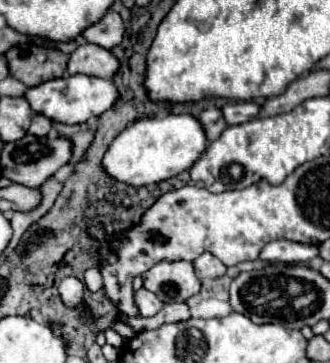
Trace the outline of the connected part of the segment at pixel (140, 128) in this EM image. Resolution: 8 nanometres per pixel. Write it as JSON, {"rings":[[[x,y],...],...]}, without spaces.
{"rings":[[[183,113],[165,115],[161,119],[141,119],[115,137],[103,157],[103,167],[111,177],[127,185],[141,187],[165,181],[185,169],[191,169],[193,163],[205,153],[205,149],[205,129],[201,129],[201,121],[197,121],[193,115]]]}

